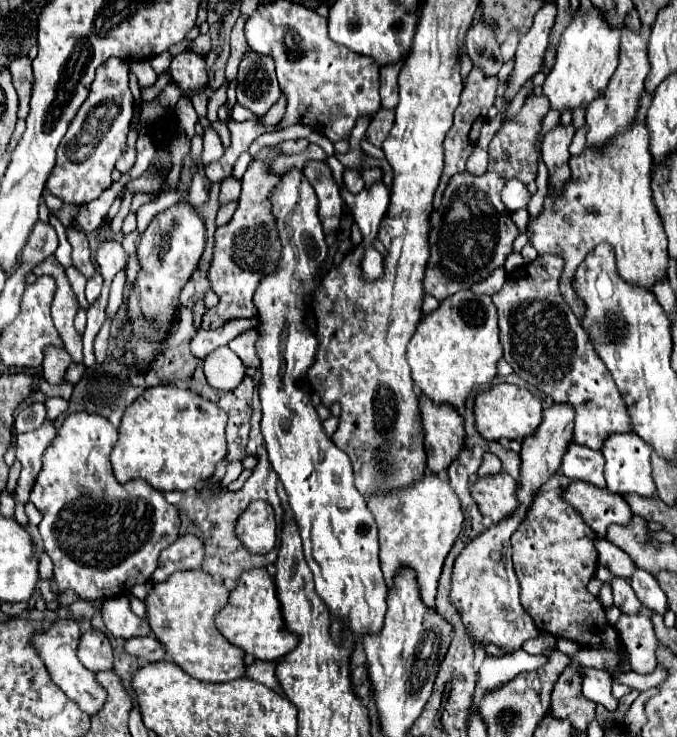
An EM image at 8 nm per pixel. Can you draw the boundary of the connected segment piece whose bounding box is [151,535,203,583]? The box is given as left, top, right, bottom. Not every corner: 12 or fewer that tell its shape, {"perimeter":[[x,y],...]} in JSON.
{"perimeter":[[179,537],[161,551],[151,583],[165,583],[177,571],[199,569],[203,543]]}

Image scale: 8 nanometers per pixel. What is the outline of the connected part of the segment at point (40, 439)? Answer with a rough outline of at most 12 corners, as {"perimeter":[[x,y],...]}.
{"perimeter":[[45,419],[39,429],[17,435],[23,471],[15,493],[29,501],[41,455],[57,433]]}

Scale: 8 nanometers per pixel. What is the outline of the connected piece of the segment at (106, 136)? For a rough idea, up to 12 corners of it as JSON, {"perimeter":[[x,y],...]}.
{"perimeter":[[127,61],[97,67],[47,179],[63,203],[111,187],[127,149]]}

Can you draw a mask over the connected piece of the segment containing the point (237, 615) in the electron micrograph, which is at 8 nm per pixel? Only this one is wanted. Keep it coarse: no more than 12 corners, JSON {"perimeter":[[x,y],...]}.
{"perimeter":[[267,569],[239,577],[215,623],[265,661],[299,643]]}

